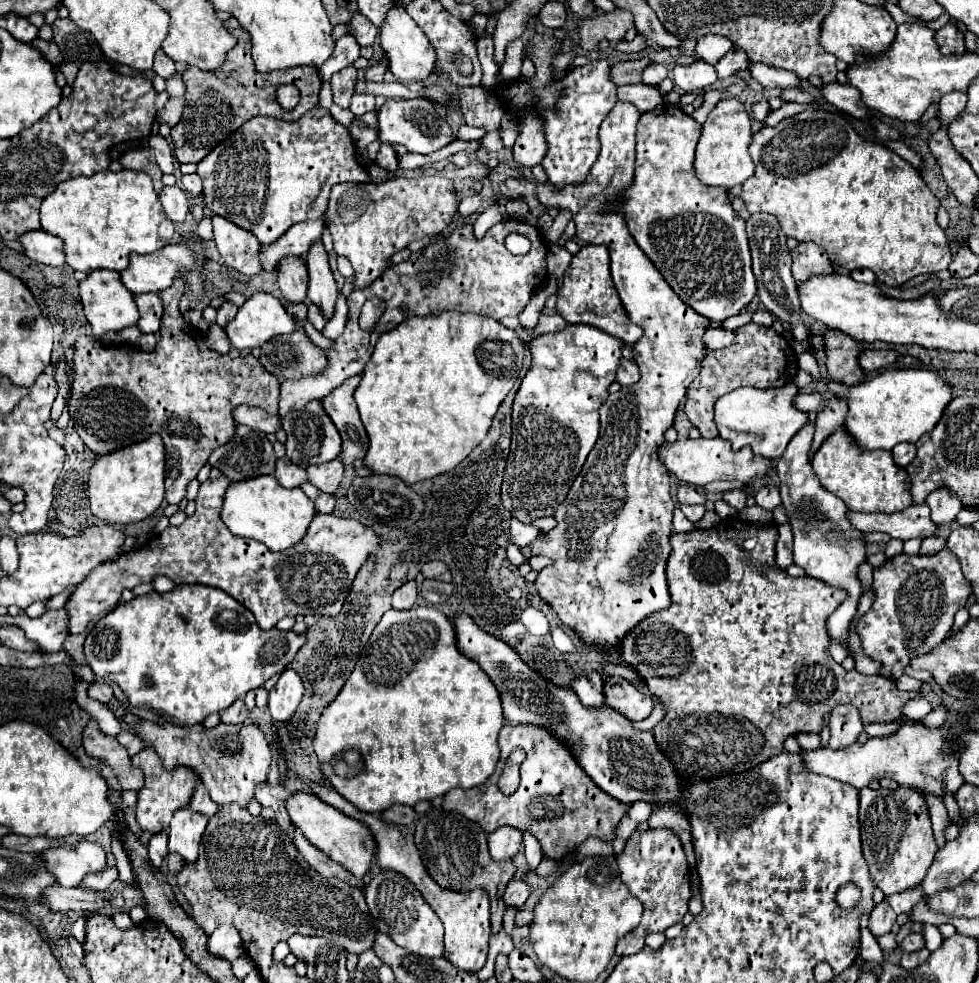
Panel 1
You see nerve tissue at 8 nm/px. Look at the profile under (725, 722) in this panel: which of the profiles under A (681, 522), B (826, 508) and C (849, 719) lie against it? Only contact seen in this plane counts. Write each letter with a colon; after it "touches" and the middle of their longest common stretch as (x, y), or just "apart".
A: touches (685, 532)
B: touches (837, 607)
C: touches (854, 707)

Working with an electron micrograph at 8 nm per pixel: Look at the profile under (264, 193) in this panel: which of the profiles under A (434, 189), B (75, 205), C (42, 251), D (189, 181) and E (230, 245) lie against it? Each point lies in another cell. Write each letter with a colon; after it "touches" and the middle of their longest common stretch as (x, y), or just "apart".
A: touches (343, 182)
B: apart
C: apart
D: touches (201, 182)
E: touches (238, 226)

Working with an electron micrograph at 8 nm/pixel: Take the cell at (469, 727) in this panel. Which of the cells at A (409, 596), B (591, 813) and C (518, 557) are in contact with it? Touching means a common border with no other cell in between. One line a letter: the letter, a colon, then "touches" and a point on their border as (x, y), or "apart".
A: touches (404, 609)
B: touches (490, 774)
C: apart

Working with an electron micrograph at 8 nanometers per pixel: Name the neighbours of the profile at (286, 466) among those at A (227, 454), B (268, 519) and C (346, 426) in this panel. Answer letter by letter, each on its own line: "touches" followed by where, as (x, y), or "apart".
A: touches (274, 466)
B: touches (284, 485)
C: apart

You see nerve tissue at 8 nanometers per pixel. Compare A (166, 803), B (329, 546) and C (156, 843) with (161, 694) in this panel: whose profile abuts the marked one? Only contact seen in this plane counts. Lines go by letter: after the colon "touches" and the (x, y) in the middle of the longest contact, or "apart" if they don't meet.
A: apart
B: touches (233, 598)
C: apart

